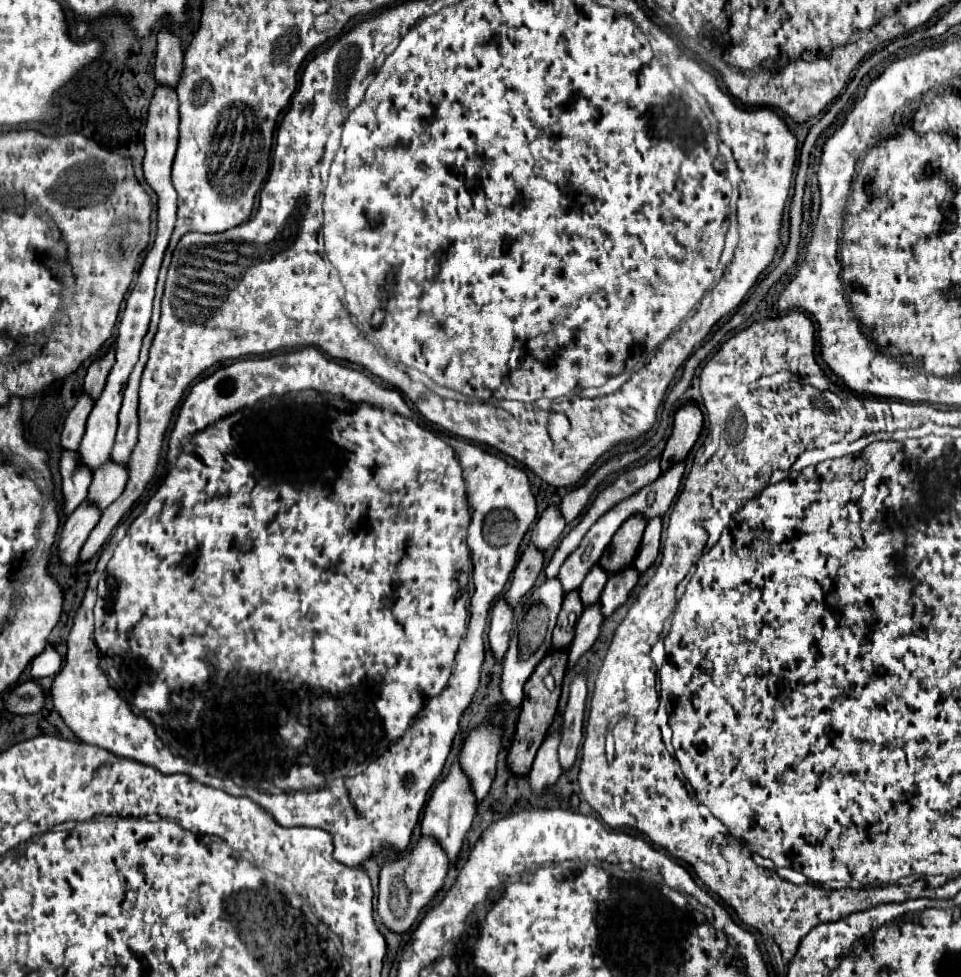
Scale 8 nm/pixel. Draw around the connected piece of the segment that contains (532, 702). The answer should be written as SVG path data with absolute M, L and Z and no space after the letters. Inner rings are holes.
M565 650L563 652L549 652L525 684L525 700L521 706L521 716L517 720L517 732L515 732L515 738L513 738L511 748L507 752L507 768L511 770L513 776L527 776L531 770L533 758L535 758L539 746L543 744L545 734L555 718L565 670L567 670L567 652Z

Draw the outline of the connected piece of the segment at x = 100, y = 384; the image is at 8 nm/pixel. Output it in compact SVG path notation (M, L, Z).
M109 350L103 358L95 360L95 362L89 366L87 376L85 376L85 386L83 386L83 388L85 388L83 392L85 392L89 398L97 400L97 398L101 396L101 392L103 392L103 388L105 388L107 374L109 374L113 362L115 362L115 352Z

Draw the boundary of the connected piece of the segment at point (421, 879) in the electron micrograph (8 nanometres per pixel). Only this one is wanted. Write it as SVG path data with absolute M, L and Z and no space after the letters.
M425 836L403 858L397 858L395 862L387 862L381 870L379 898L377 898L377 912L383 926L395 934L405 934L415 924L421 910L427 904L431 904L431 900L443 888L447 868L449 866L447 866L445 852L439 848L439 844L433 838L425 838Z

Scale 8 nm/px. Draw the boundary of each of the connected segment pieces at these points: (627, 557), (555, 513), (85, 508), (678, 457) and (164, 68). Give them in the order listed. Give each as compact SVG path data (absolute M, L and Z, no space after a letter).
M631 516L631 520L627 520L619 532L613 536L609 548L603 552L603 556L599 558L599 566L611 576L617 574L625 568L629 568L635 560L635 552L639 548L643 530L645 530L645 520L641 516Z
M555 506L547 508L543 512L543 516L539 518L539 522L535 524L535 528L531 530L531 542L541 548L541 552L545 552L563 532L565 528L565 520L559 514L559 510Z
M83 502L67 518L67 522L65 522L63 530L61 530L59 544L57 544L57 554L59 554L61 566L73 566L79 560L81 546L85 544L89 532L99 522L99 516L101 516L101 512L95 506L91 508L87 502Z
M691 402L687 406L683 406L677 414L675 414L675 424L673 424L673 432L671 438L667 440L667 446L661 454L661 470L665 472L671 464L683 462L689 454L689 450L693 448L693 444L699 438L703 426L703 416L699 412L699 408Z
M169 30L157 34L157 60L155 60L155 80L161 86L177 88L183 74L183 52L179 38Z

